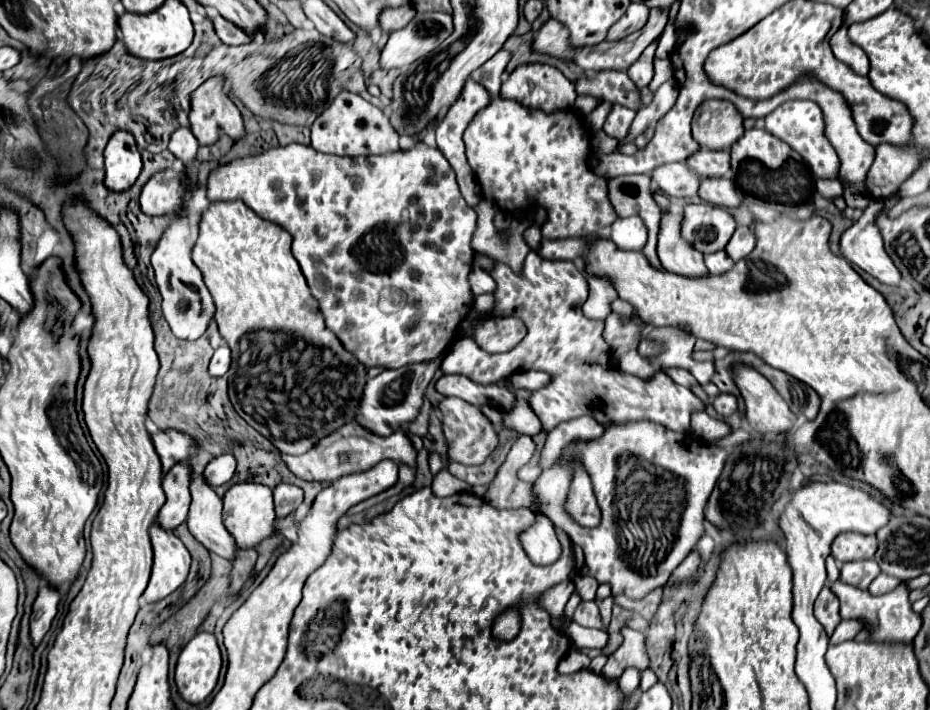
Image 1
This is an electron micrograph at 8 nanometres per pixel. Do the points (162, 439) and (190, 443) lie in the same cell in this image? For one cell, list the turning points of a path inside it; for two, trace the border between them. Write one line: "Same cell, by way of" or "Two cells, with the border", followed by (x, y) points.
Same cell, by way of (163, 444)

